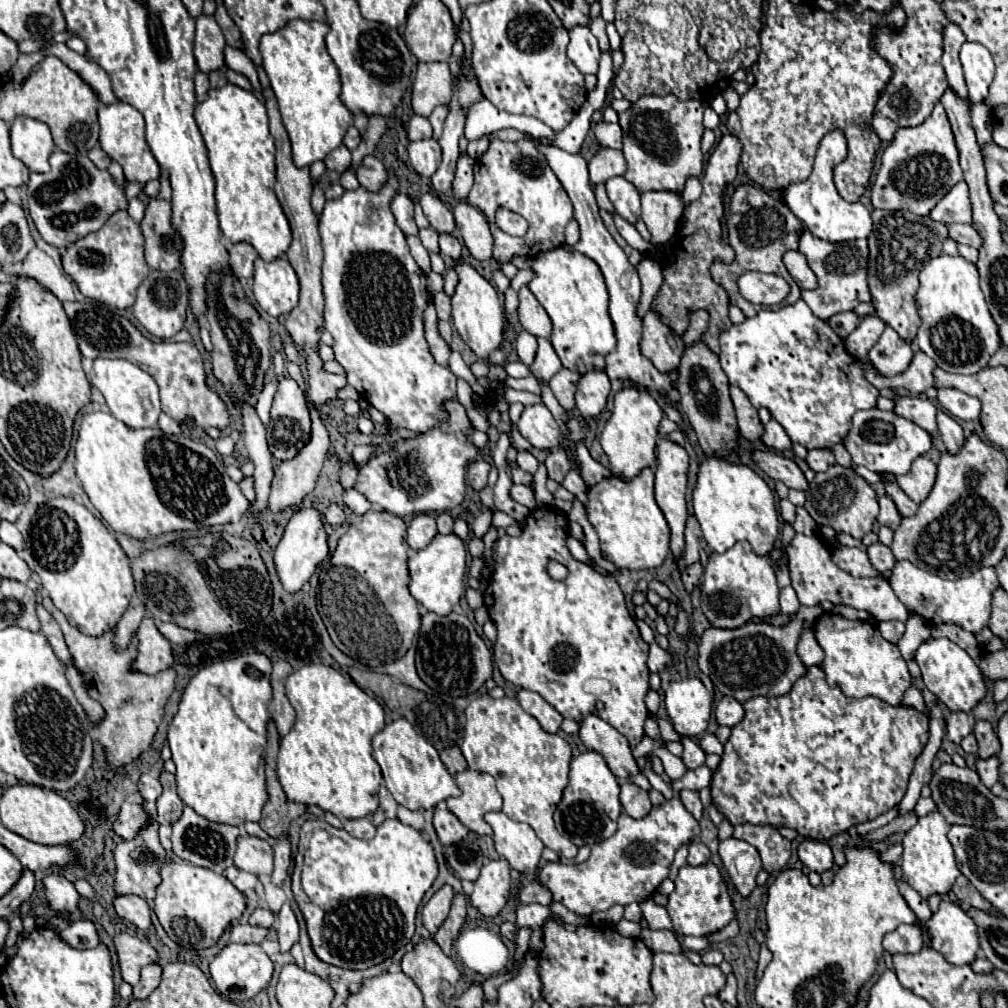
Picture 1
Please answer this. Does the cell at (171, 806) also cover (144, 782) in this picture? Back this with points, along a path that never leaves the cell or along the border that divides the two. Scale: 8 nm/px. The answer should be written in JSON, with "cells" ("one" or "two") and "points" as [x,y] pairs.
{"cells":"two","points":[[154,805],[157,801],[157,798],[161,796],[163,791],[162,784],[160,783],[157,774]]}

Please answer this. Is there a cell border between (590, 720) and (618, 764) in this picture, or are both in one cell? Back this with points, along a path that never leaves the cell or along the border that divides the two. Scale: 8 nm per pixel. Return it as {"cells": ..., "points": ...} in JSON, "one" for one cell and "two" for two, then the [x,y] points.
{"cells":"one","points":[[598,724],[620,759]]}

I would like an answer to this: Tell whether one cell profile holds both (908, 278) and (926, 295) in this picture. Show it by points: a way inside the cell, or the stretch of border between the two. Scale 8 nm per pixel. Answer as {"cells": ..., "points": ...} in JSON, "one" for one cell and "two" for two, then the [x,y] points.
{"cells":"two","points":[[913,342],[922,322],[918,311],[918,304],[916,303],[916,293],[920,286],[919,274],[929,260],[937,258],[942,253]]}

